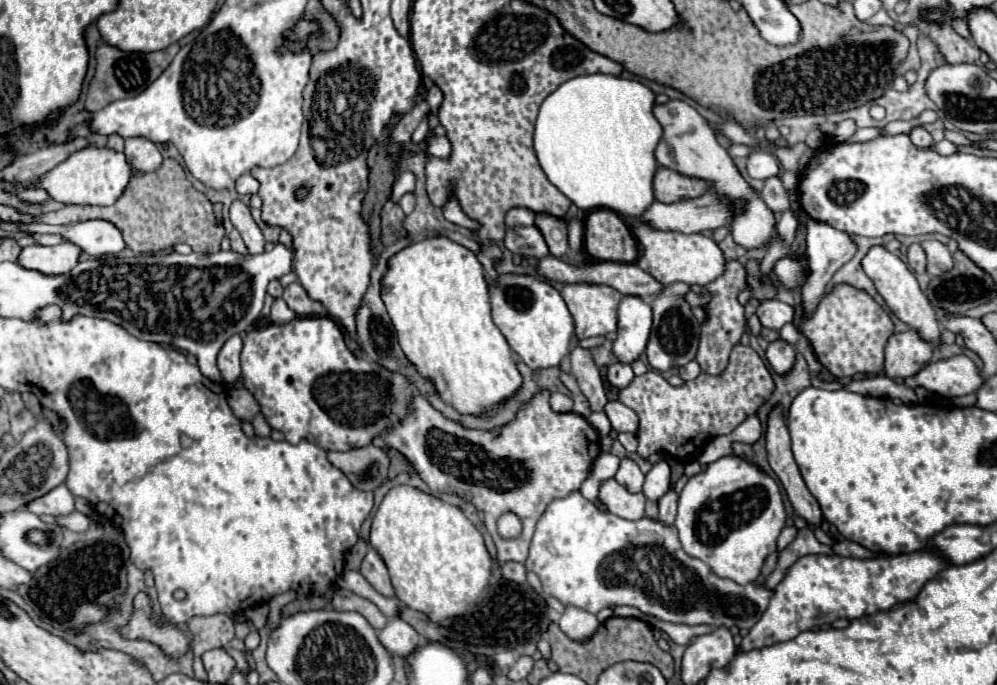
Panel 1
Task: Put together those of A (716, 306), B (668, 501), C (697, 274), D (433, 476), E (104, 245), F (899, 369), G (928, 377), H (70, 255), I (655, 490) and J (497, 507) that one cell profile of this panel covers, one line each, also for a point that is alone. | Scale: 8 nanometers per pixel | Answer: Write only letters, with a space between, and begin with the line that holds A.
A
B
C
D J
E
F
G
H
I

